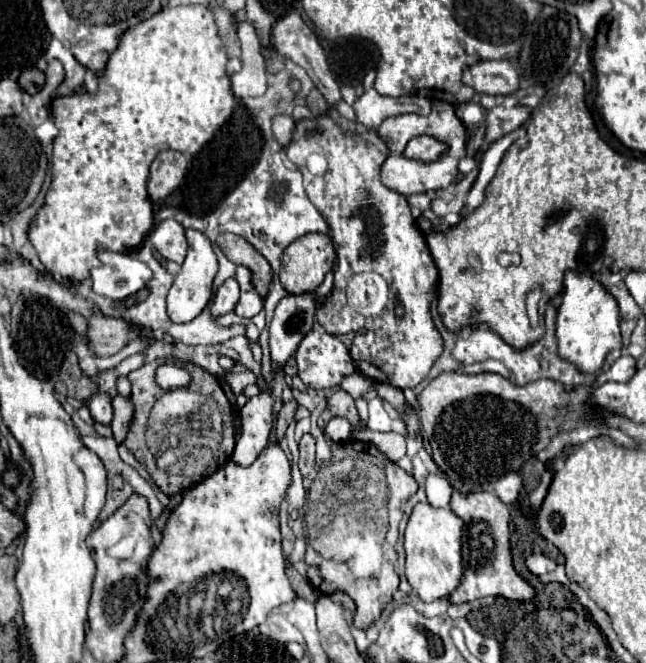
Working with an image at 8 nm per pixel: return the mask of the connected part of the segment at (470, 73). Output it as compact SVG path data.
M479 61L463 73L463 83L477 93L487 95L511 95L519 89L519 75L511 61Z

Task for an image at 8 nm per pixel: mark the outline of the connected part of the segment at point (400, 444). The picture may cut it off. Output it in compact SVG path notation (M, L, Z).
M364 428L353 431L350 441L359 440L373 443L381 453L385 453L390 461L397 462L406 455L406 438L398 433L381 433Z

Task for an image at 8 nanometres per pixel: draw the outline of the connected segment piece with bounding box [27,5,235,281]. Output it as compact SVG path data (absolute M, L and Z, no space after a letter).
M203 5L165 7L159 13L155 13L151 19L141 21L139 25L135 25L133 29L127 29L123 33L117 49L111 53L111 57L107 61L103 75L99 77L97 93L83 91L83 93L73 93L73 95L65 95L65 97L55 97L51 101L51 115L53 115L53 121L59 129L59 133L53 139L53 177L51 177L51 185L45 195L45 203L37 209L37 213L29 221L29 231L27 231L27 237L29 237L31 245L35 247L39 259L47 271L59 273L61 277L67 277L67 279L83 281L83 279L91 277L91 269L101 265L101 261L97 259L97 251L125 253L125 251L137 249L145 241L145 237L149 235L149 231L155 225L155 211L153 211L153 201L147 191L147 181L149 181L149 165L153 163L157 153L165 151L165 149L175 149L185 155L195 155L233 113L235 97L231 93L229 75L225 73L225 63L227 63L227 55L221 47L221 37L217 33L217 25L215 25L213 13L209 9L203 9Z

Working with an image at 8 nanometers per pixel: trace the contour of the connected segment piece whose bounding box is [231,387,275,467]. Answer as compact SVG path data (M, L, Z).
M269 387L267 391L261 391L257 397L251 397L247 405L241 409L243 431L231 455L233 463L241 467L249 467L267 447L269 435L275 423L273 405L275 405L275 399L271 397L271 387Z

